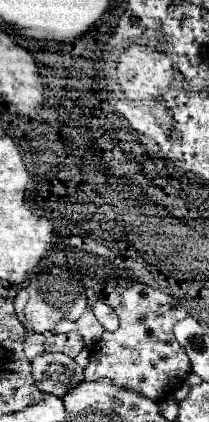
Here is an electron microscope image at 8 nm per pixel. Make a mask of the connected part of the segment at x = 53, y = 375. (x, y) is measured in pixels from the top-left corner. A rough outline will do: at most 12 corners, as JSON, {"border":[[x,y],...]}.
{"border":[[61,353],[31,361],[31,377],[55,397],[83,381],[83,369]]}

